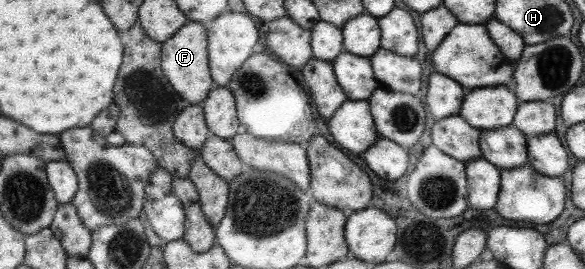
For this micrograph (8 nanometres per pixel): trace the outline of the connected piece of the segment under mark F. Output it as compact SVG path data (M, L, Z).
M186 21L161 44L161 70L174 91L189 104L202 103L213 88L207 62L207 33L200 22Z

